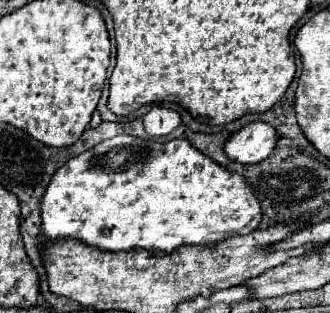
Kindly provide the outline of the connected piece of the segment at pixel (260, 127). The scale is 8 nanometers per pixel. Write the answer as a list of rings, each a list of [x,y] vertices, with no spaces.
[[[251,122],[251,124],[243,126],[241,130],[233,132],[227,138],[223,150],[235,162],[257,164],[273,152],[277,138],[279,138],[279,134],[275,132],[273,126],[269,126],[265,122]]]

